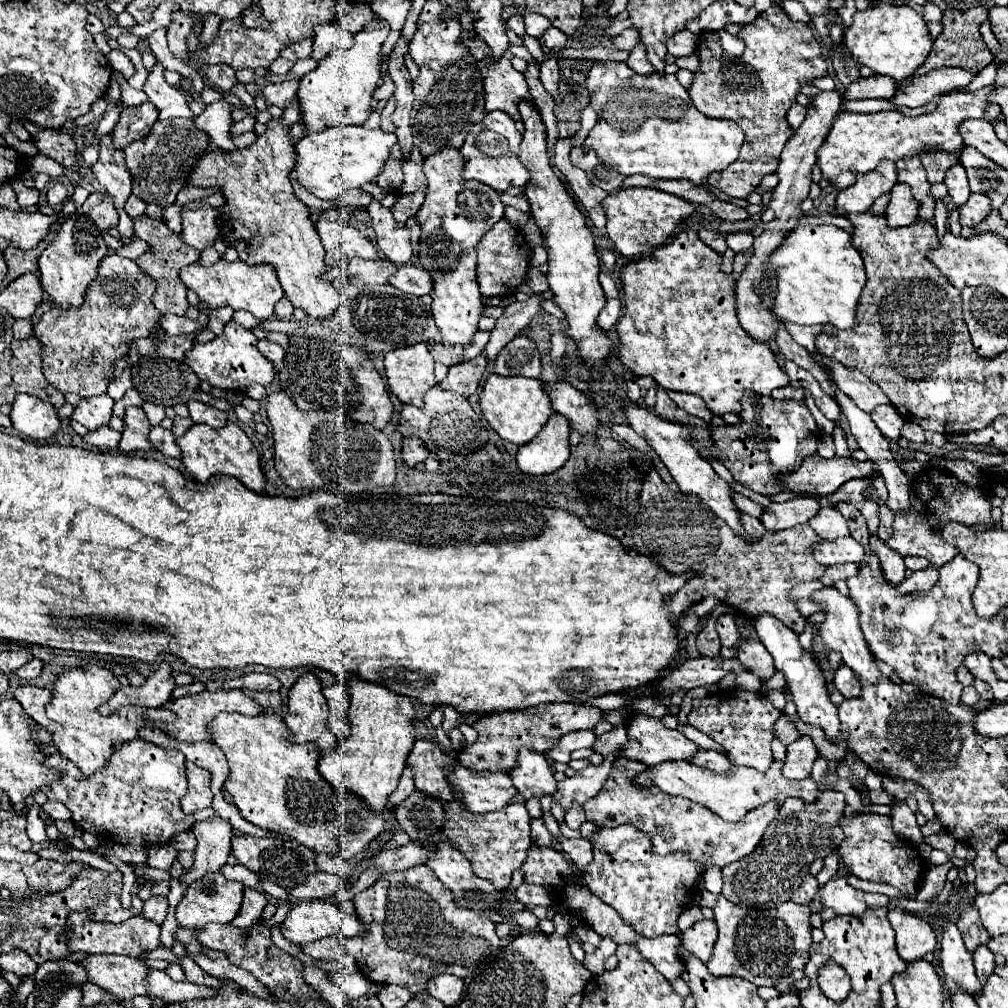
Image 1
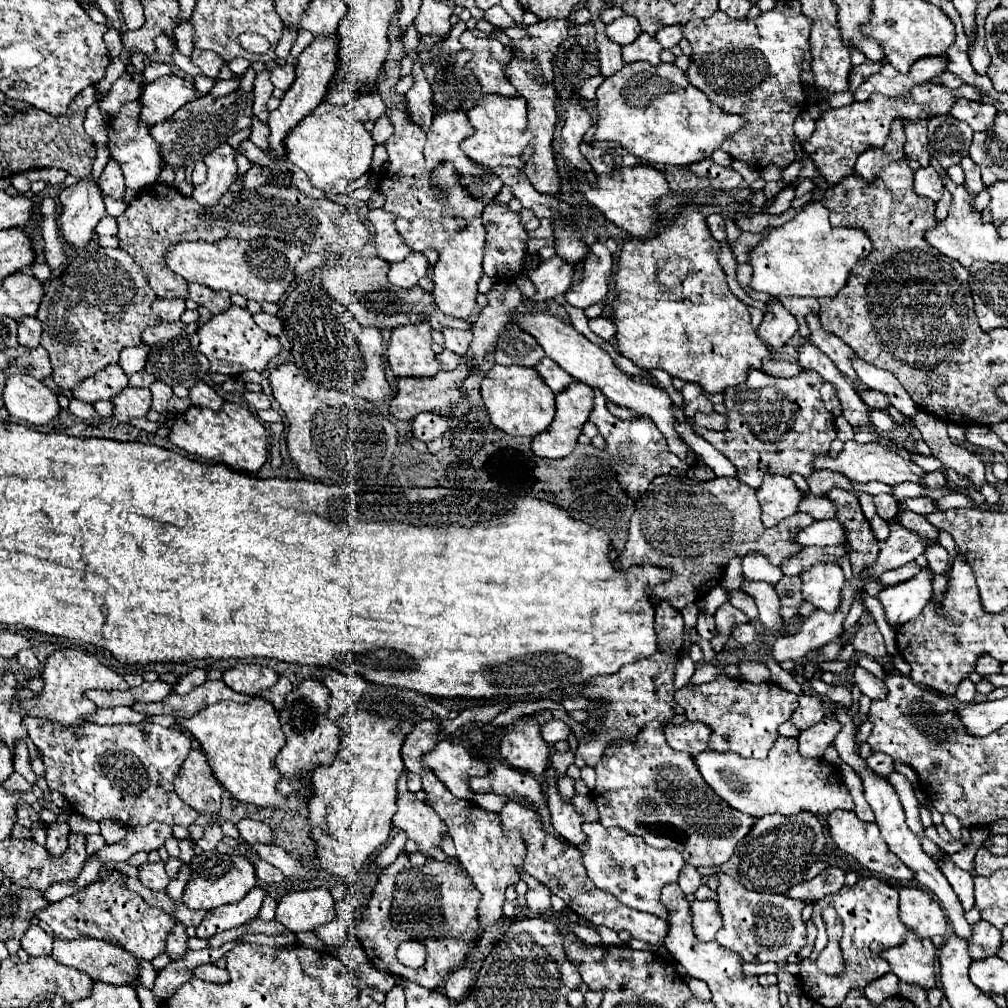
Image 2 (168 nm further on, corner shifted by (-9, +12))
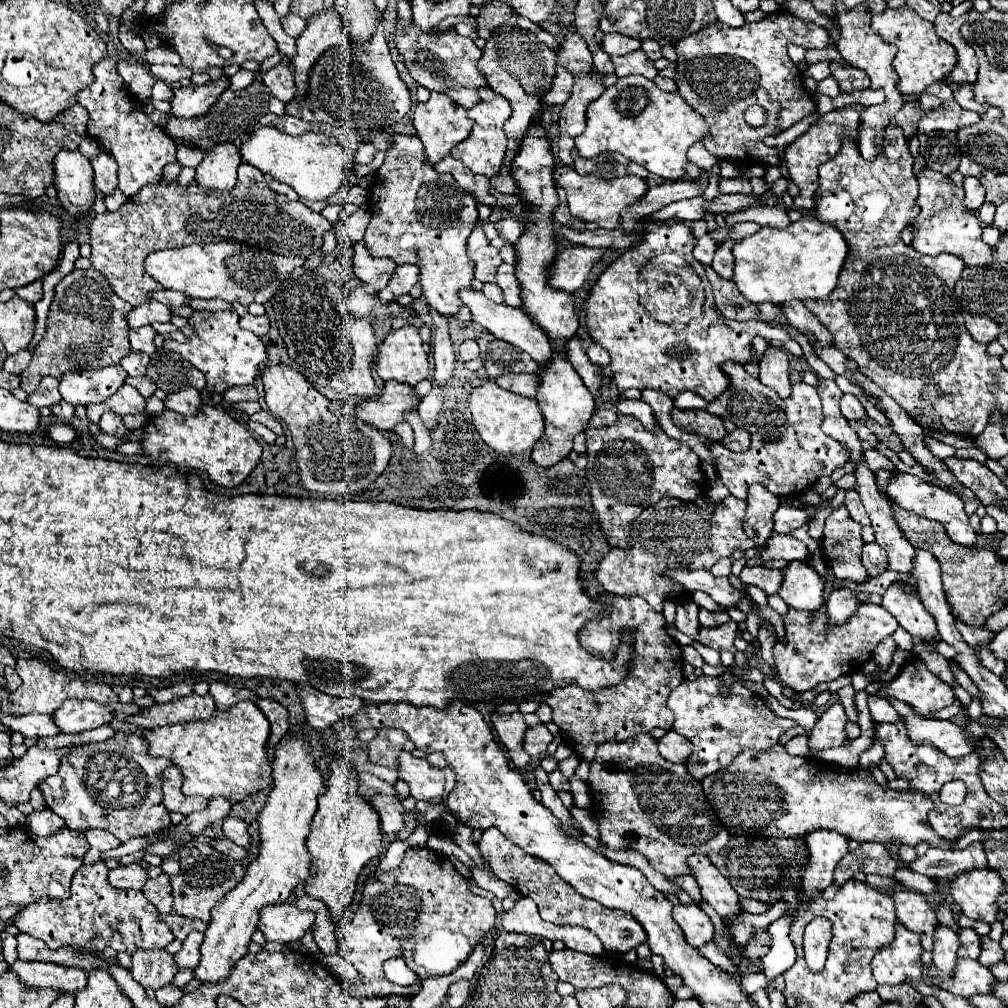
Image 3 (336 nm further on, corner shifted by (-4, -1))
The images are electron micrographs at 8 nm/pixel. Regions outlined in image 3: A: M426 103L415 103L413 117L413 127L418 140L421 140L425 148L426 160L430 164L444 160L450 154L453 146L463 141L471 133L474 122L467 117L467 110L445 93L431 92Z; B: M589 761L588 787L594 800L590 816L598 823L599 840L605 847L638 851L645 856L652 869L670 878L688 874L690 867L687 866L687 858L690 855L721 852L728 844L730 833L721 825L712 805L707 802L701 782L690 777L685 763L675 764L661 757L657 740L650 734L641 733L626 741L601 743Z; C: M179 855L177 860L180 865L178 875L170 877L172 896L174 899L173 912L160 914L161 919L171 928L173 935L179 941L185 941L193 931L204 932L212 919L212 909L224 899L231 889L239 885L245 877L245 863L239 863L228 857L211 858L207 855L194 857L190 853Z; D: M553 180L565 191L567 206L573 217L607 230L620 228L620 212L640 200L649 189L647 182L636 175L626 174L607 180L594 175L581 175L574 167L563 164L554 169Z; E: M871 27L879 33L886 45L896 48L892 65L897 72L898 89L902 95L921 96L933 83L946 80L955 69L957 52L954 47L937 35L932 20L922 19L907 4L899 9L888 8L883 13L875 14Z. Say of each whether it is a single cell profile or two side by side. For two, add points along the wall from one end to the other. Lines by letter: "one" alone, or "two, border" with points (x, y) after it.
A: one
B: one
C: two, border (174, 913), (200, 919), (207, 923)
D: one
E: one

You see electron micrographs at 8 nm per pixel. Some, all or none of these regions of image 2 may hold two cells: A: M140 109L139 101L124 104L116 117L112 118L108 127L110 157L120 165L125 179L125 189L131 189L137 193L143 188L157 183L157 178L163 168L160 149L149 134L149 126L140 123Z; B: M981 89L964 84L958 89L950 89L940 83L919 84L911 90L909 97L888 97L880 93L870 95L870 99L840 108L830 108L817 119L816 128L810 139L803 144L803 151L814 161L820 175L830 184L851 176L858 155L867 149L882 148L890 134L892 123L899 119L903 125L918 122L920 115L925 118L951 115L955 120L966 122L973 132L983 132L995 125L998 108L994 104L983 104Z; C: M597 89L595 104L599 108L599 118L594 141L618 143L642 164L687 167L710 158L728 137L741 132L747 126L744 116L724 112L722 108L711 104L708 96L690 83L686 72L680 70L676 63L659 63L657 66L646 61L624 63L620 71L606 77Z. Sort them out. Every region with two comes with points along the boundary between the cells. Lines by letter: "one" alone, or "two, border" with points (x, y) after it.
A: one
B: two, border (980, 101), (961, 96), (951, 106), (949, 114)
C: one

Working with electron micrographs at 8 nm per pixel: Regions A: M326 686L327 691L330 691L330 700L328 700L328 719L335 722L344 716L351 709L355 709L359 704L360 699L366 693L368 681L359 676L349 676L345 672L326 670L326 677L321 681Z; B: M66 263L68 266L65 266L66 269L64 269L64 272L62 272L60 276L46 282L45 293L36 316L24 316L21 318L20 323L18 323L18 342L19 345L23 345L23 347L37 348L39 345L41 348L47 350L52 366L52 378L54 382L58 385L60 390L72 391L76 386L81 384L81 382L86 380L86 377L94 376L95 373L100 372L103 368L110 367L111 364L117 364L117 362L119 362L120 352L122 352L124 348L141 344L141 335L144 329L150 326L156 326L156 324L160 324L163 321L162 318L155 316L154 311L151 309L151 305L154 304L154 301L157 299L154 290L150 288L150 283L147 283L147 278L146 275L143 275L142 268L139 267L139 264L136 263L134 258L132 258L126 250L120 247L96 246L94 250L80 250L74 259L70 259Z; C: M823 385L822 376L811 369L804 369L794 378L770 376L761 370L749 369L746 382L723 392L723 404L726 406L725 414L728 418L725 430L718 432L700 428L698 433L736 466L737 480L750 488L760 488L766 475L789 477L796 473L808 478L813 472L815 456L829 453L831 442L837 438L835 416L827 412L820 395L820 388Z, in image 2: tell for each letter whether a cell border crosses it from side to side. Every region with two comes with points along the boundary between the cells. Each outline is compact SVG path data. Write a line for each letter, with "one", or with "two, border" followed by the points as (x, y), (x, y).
A: one
B: two, border (36, 315), (41, 328), (39, 345)
C: one

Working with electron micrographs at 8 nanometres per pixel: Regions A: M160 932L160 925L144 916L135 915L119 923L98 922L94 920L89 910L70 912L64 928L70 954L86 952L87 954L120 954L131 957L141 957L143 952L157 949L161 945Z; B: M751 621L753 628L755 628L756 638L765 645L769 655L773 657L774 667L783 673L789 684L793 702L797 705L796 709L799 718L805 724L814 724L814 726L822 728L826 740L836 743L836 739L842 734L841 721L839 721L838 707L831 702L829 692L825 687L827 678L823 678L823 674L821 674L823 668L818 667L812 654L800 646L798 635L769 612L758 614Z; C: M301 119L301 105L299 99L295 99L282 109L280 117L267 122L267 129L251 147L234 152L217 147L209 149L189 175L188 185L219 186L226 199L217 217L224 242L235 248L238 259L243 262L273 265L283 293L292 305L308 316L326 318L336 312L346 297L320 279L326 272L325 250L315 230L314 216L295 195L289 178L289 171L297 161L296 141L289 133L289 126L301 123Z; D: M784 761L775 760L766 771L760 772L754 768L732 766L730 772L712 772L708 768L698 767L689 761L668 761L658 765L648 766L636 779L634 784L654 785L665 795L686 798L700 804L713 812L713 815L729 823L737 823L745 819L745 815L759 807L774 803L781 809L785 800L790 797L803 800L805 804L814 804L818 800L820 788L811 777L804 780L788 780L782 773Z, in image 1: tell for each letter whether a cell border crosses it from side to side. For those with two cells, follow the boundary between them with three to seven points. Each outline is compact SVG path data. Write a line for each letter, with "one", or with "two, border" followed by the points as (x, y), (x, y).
A: one
B: one
C: one
D: one

